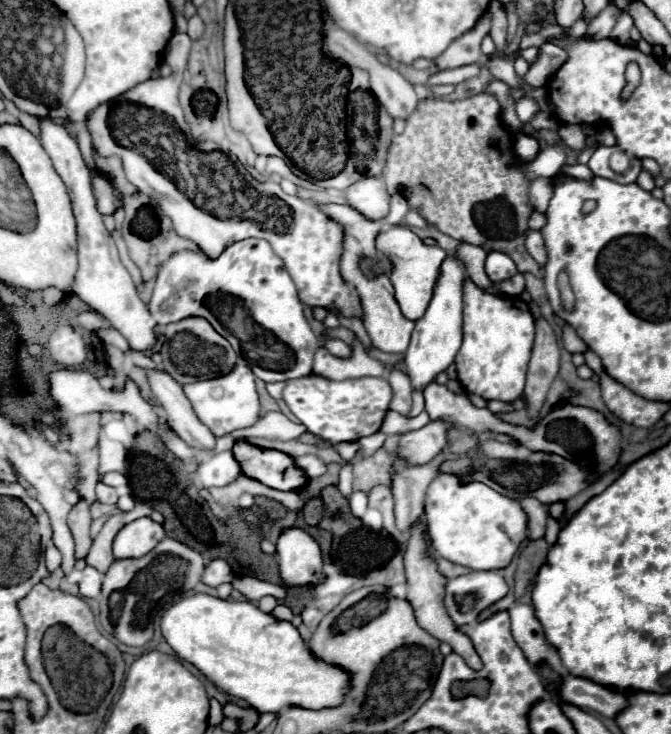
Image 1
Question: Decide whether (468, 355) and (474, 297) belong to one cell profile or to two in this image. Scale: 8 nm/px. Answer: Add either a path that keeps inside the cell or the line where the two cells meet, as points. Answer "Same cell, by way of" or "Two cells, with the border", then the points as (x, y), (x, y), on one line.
Same cell, by way of (478, 344), (478, 331)

